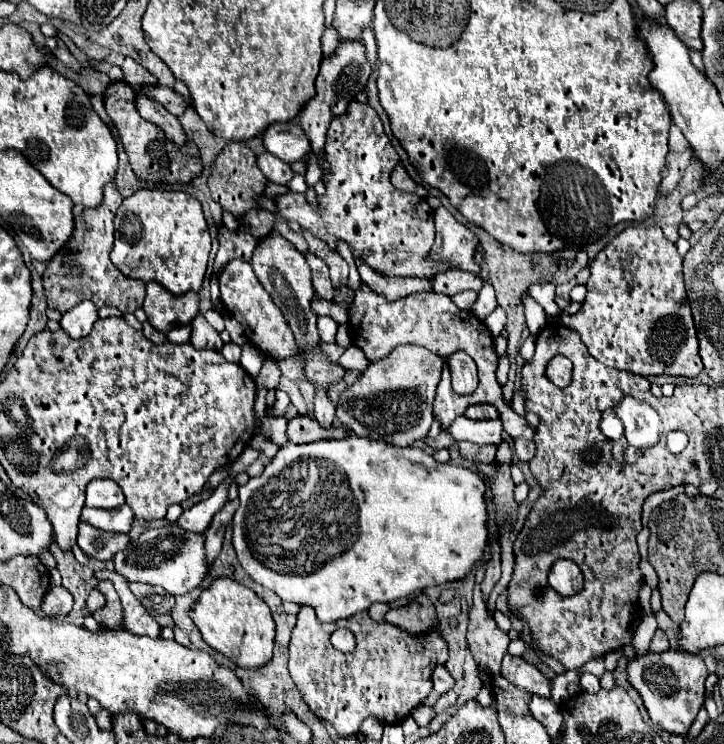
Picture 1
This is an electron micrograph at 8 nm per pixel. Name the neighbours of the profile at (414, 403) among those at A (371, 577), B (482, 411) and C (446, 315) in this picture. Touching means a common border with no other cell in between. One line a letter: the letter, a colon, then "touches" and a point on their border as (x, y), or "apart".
A: touches (381, 439)
B: apart
C: touches (411, 344)

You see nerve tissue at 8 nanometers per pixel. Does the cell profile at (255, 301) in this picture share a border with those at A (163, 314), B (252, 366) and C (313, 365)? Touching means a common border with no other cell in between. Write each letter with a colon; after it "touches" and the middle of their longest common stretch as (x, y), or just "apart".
A: apart
B: touches (258, 347)
C: touches (276, 305)

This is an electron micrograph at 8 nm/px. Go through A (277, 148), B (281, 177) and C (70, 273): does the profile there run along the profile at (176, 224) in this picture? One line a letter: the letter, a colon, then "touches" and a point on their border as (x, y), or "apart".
A: apart
B: apart
C: touches (112, 246)

